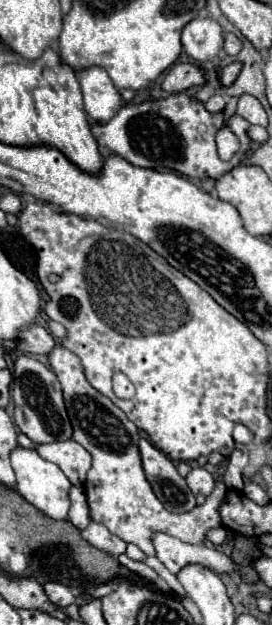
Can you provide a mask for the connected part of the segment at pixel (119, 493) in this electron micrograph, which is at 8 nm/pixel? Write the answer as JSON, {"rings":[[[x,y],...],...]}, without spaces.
{"rings":[[[56,345],[48,353],[48,361],[50,369],[54,371],[64,389],[66,409],[74,427],[74,441],[80,443],[92,455],[92,469],[88,471],[84,489],[90,505],[90,515],[94,517],[94,521],[106,525],[110,533],[118,535],[126,543],[138,545],[146,555],[152,553],[150,535],[156,531],[178,537],[184,543],[200,545],[204,541],[204,533],[210,527],[220,525],[218,503],[226,493],[226,485],[222,481],[216,481],[216,487],[206,497],[206,503],[194,507],[184,515],[174,515],[166,511],[144,477],[142,461],[138,455],[138,427],[108,397],[98,393],[86,381],[80,359],[74,353],[64,349],[62,345]]]}

